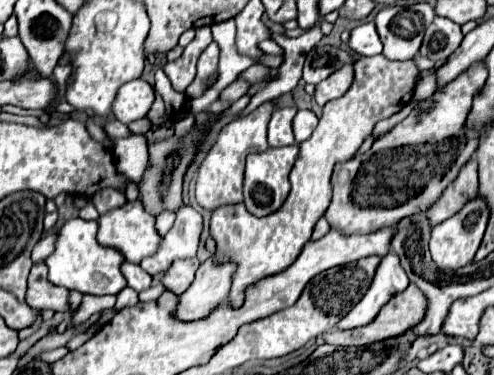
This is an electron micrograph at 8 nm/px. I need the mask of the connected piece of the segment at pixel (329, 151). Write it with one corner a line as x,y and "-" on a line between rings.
381,54
359,58
355,64
355,72
357,74
353,86
341,98
329,100
325,104
323,116
319,118
313,136
301,144
297,162
289,174
291,192
277,212
257,218
251,212
247,212
243,204
227,204
219,206
211,214
211,236
217,242
217,256
221,260
233,260
239,264
229,294
229,302
233,306
243,304
243,290
247,288
247,284
277,274
291,266
291,262
295,262
305,242
311,238
315,222
323,216
323,212
329,206
329,178
333,166
337,162
347,162
349,158
353,158
363,140
371,136
373,126
379,120
393,116
405,104
411,102
415,76
419,74
413,60
391,62

